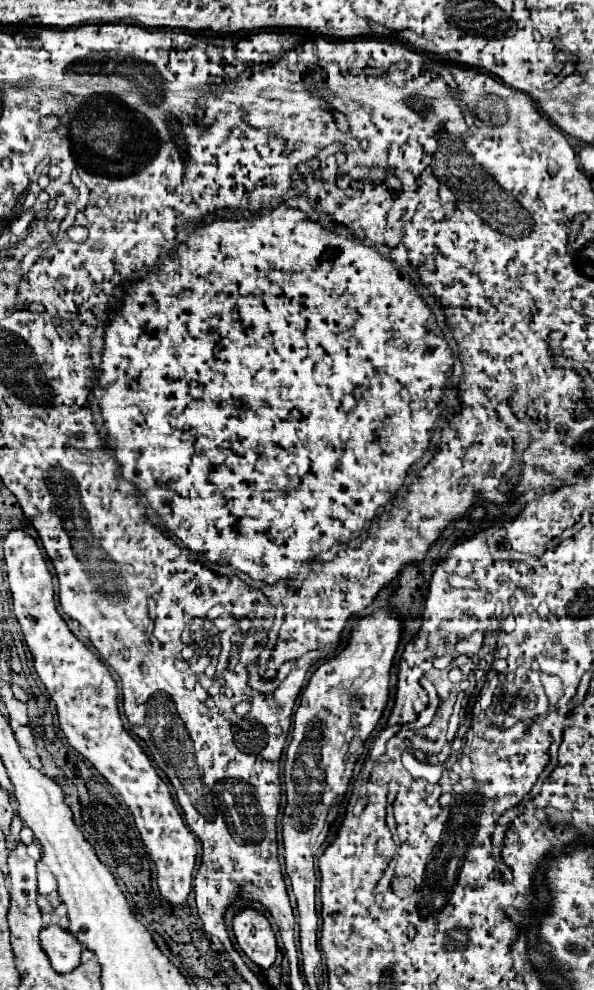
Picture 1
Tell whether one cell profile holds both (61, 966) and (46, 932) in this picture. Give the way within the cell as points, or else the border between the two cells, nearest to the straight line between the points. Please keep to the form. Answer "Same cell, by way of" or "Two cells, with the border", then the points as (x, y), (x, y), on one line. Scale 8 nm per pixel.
Same cell, by way of (49, 949)

